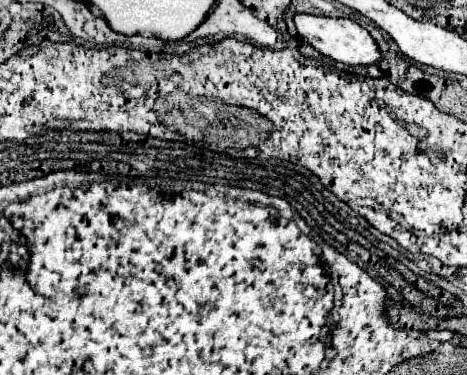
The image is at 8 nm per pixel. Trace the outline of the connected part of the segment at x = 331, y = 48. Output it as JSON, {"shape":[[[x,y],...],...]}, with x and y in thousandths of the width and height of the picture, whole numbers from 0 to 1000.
{"shape":[[[632,37],[632,69],[640,91],[692,149],[713,155],[717,165],[747,171],[747,176],[790,176],[816,165],[816,139],[799,96],[756,59],[752,48],[704,48],[704,43],[670,43],[670,37]]]}

